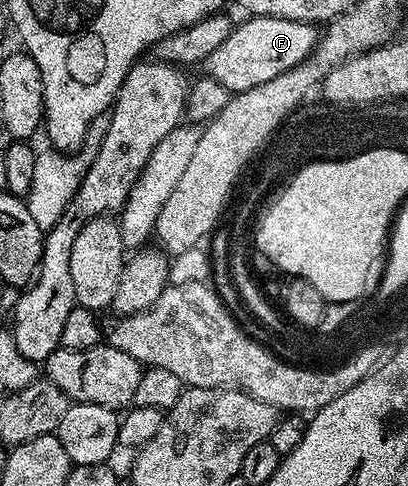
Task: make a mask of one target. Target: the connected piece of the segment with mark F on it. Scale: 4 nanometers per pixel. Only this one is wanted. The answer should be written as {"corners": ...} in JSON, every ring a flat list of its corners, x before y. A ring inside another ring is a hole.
{"corners":[[253,16,247,17,245,20,247,22,242,22,239,26,237,23,231,29,228,40,224,40,224,44,220,44,220,48,216,48,216,52,212,52,212,56,208,56,204,63,205,77,215,78,220,84,224,84,224,88,228,88,231,95,244,92,248,88,256,88,256,84,264,84,284,72,296,68,318,45,319,27,309,22,280,20,279,18,255,18]]}

